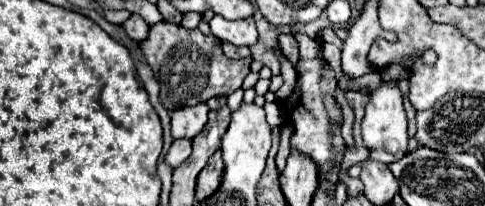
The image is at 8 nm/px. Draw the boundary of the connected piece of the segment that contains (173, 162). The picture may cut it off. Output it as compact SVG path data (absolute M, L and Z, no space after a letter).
M175 140L165 156L165 162L171 166L171 168L177 168L181 166L181 162L185 162L191 154L191 140Z

